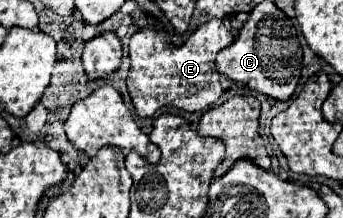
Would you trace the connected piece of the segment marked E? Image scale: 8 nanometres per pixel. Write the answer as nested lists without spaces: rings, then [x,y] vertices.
[[[210,19],[202,23],[186,43],[172,45],[166,41],[166,31],[140,29],[130,37],[130,71],[128,71],[128,91],[136,113],[140,117],[154,115],[160,107],[178,107],[184,111],[202,111],[208,105],[216,103],[224,93],[220,83],[220,73],[216,71],[214,59],[220,49],[228,47],[234,41],[224,19]]]

